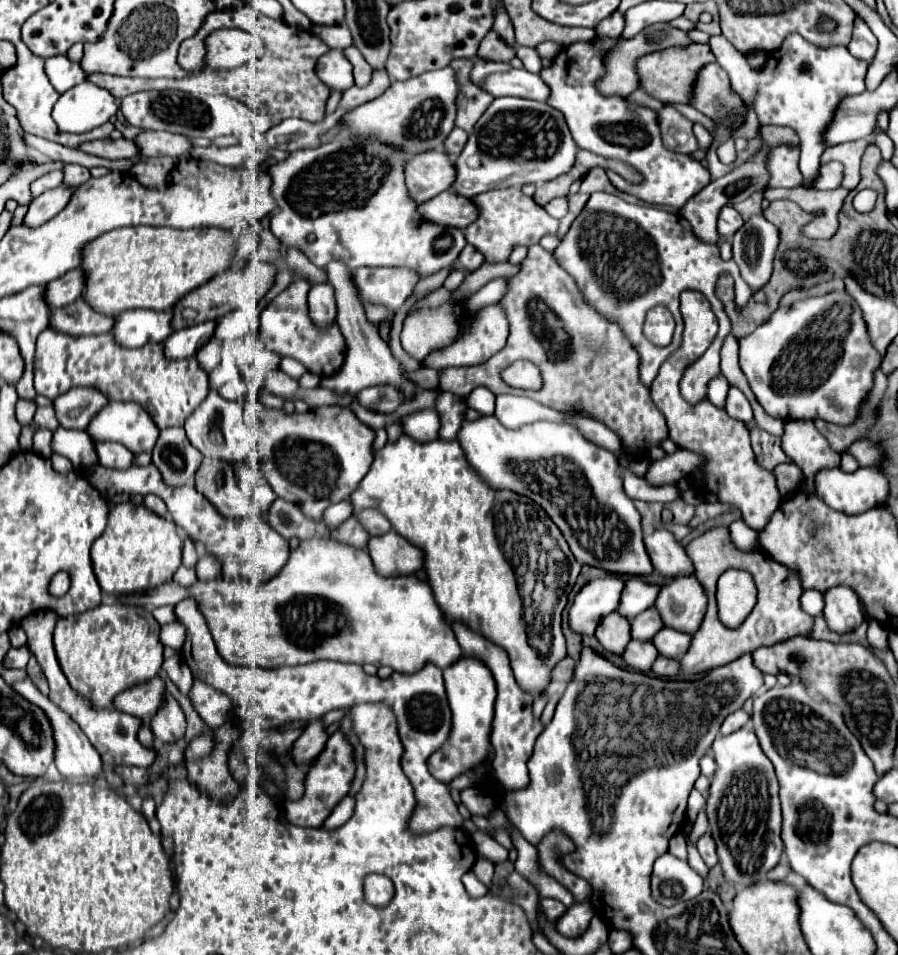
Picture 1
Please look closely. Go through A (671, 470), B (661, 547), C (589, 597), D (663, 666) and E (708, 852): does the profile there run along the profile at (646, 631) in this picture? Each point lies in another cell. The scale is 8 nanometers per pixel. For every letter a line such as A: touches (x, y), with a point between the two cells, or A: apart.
A: apart
B: apart
C: apart
D: apart
E: apart

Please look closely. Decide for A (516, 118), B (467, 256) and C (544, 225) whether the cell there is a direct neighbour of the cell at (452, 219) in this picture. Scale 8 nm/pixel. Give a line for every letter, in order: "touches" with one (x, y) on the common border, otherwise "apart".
A: touches (459, 194)
B: apart
C: touches (475, 214)

